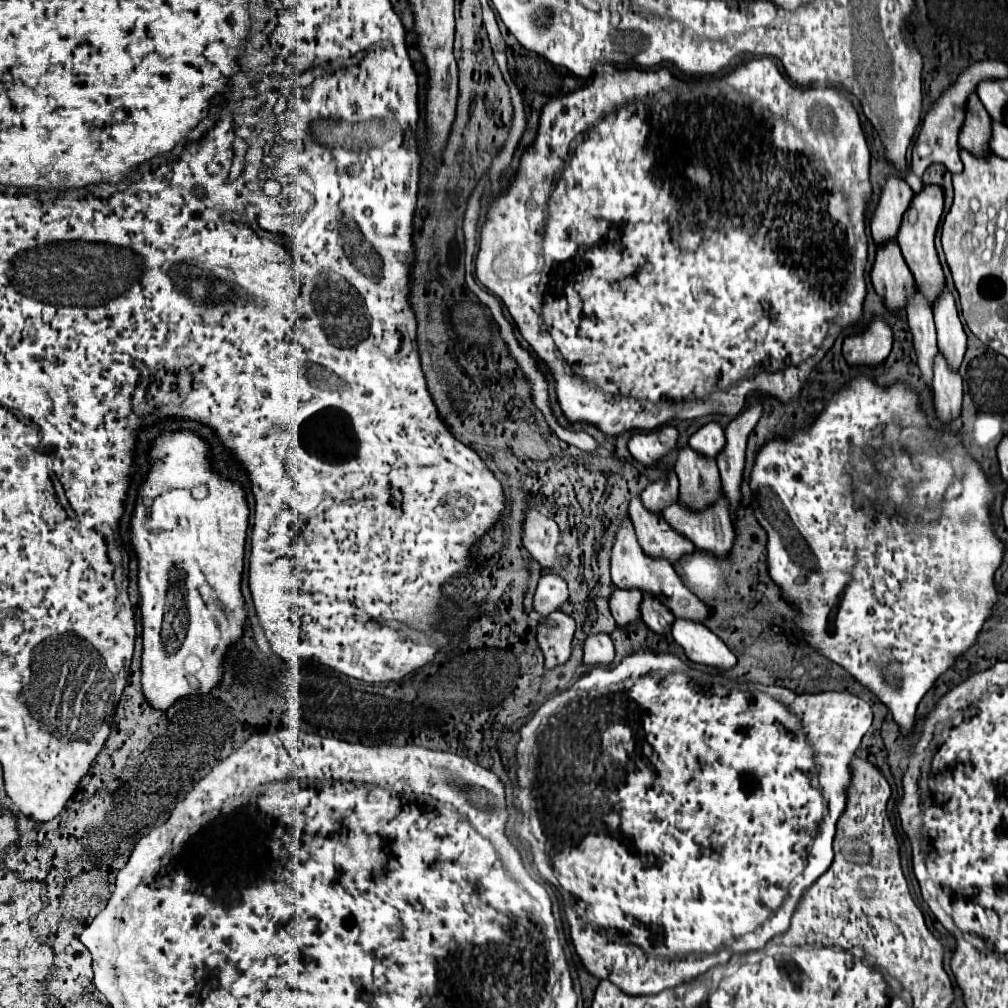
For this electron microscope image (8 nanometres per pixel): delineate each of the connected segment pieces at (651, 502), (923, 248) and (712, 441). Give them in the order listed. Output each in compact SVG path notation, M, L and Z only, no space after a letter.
M671 471L667 479L649 483L649 487L641 493L641 503L643 507L647 507L647 511L653 513L661 513L665 507L669 507L669 503L673 503L673 499L677 499L677 475Z
M925 185L923 191L913 197L913 201L903 217L899 235L897 235L897 243L901 247L903 259L909 267L909 271L913 273L915 283L921 283L921 291L925 291L925 295L929 295L931 307L933 307L933 299L937 299L937 291L941 291L941 287L945 287L943 269L941 269L941 263L937 259L937 251L933 245L941 213L943 213L943 191L935 185Z
M707 423L697 433L691 435L689 447L703 457L717 459L717 451L721 451L721 447L725 447L725 431L717 423Z

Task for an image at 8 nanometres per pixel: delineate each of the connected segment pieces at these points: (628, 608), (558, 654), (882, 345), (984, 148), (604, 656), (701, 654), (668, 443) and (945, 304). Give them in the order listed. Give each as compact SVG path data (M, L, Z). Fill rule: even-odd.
M615 587L609 607L617 621L617 627L621 627L625 631L627 627L631 627L635 621L641 619L641 609L639 609L641 593L639 591L623 591L623 589Z
M555 613L549 619L557 623L557 627L545 627L539 625L537 639L539 647L545 655L545 669L555 669L557 665L563 665L571 657L571 641L575 633L575 621L565 613Z
M875 317L865 333L851 335L843 341L843 357L849 365L879 367L891 353L893 333L883 317Z
M977 95L971 97L969 101L969 113L967 113L967 121L961 129L961 135L959 135L959 145L965 149L965 151L973 151L975 155L993 155L991 147L989 147L989 141L991 141L991 117L989 113L985 111L983 103L979 101Z
M593 635L585 641L585 665L609 665L615 659L615 647L609 635Z
M675 619L673 639L677 641L677 645L683 647L687 659L693 663L707 665L719 671L729 671L737 665L737 657L705 625L689 623L685 619Z
M667 425L659 431L633 435L629 441L629 451L633 459L639 461L641 465L655 467L677 447L677 439L679 439L677 429L673 425Z
M947 289L937 299L933 313L935 313L939 351L945 355L945 359L949 359L949 367L953 367L953 371L959 371L967 349L967 335L959 321L953 295Z

